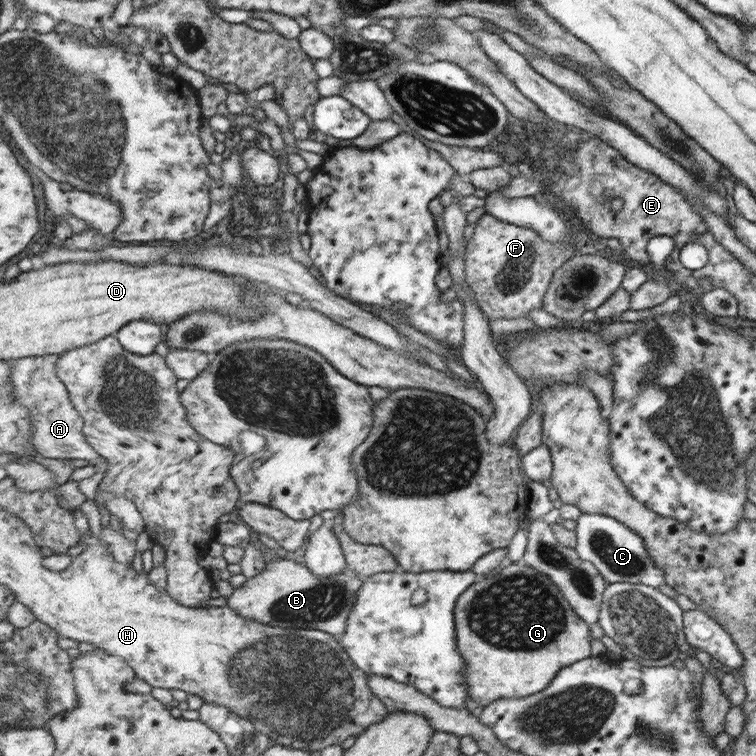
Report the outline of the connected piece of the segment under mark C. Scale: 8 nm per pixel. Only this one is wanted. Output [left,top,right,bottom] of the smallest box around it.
[575,514,664,588]

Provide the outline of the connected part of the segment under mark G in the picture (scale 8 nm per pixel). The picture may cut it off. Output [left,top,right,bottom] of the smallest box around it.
[454,560,589,706]

